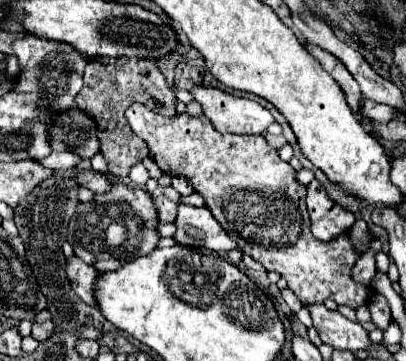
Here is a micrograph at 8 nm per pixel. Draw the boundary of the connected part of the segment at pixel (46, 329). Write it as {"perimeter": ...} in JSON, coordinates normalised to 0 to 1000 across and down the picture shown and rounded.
{"perimeter":[[[111,889],[111,895],[86,895],[86,900],[81,900],[81,917],[76,917],[76,934],[86,934],[91,945],[106,945],[116,928],[131,928],[126,917],[131,917],[131,900],[126,900],[121,889]]]}

